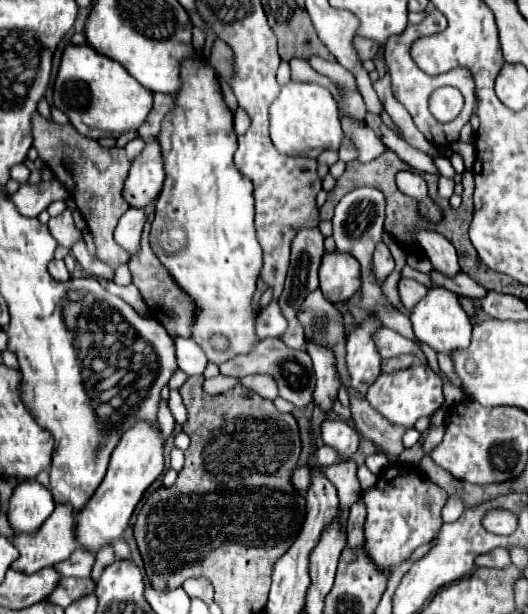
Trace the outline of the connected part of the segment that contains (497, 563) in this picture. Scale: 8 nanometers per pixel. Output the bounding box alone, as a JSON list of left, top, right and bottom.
[476,548,510,568]

